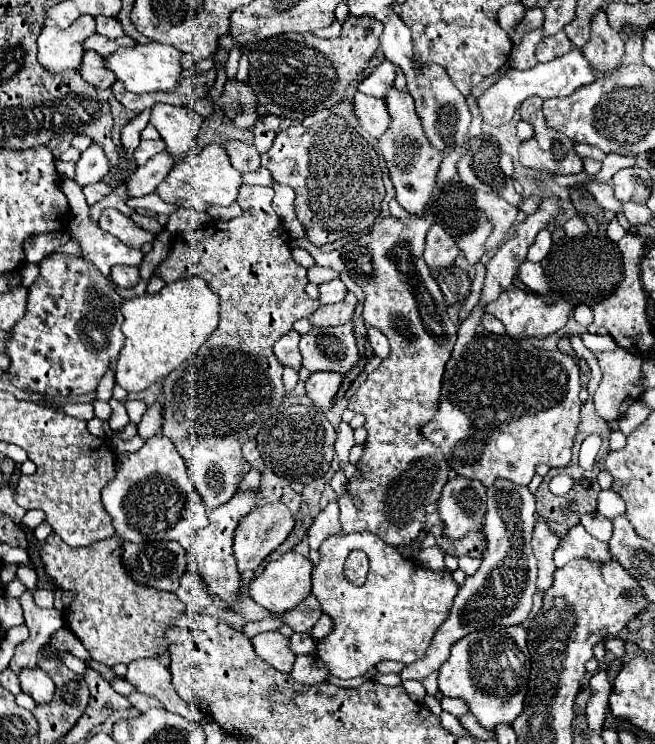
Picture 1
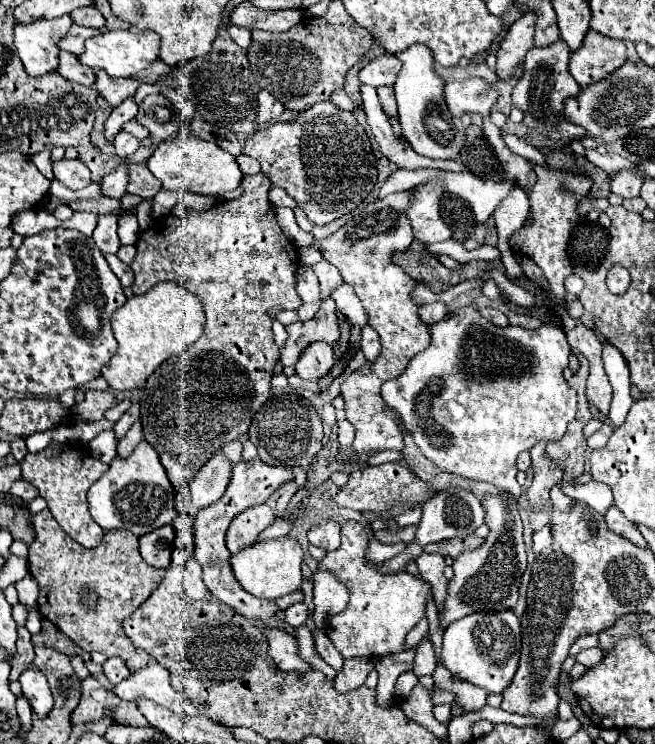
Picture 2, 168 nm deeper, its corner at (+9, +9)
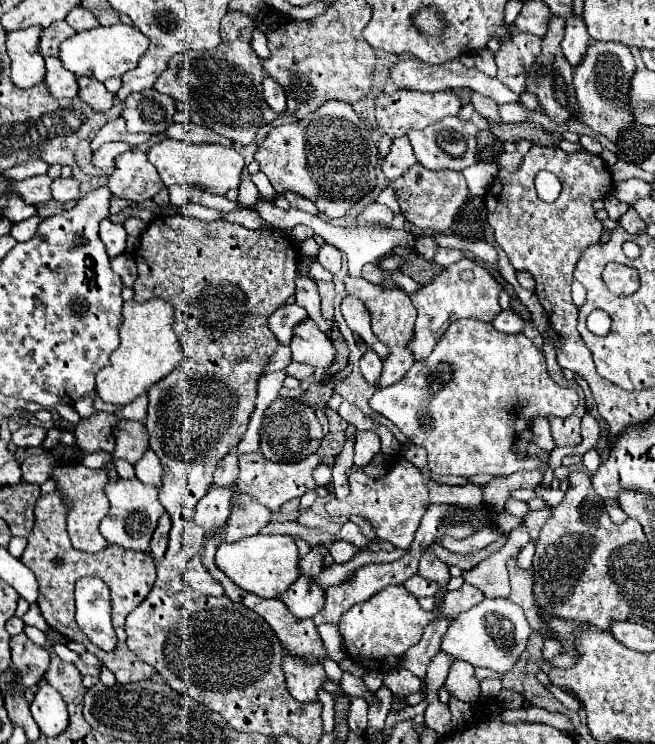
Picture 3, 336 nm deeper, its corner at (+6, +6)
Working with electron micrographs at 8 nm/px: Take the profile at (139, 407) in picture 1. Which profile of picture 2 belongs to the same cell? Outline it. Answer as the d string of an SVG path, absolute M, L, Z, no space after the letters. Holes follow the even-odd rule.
M132 402L132 406L126 410L126 414L116 422L116 426L114 426L114 432L116 432L116 438L120 440L124 434L126 434L126 430L138 420L138 416L140 416L140 408L138 408L138 402Z

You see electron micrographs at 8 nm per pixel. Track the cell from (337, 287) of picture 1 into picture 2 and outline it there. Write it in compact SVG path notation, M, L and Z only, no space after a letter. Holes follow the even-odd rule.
M306 270L298 278L296 286L302 302L318 302L318 276L312 270Z

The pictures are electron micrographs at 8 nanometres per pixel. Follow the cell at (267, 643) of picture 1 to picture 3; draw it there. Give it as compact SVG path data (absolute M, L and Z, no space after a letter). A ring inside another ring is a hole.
M285 653L283 671L287 677L287 689L297 701L301 703L317 701L317 691L323 687L327 679L323 665L315 663L311 667L311 665L301 663L299 659L293 659L289 653Z

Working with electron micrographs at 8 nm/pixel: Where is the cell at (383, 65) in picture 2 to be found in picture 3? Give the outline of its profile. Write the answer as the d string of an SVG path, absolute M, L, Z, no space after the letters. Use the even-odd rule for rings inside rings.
M411 57L411 59L405 59L405 61L397 61L391 67L391 77L393 77L393 81L399 89L445 91L445 89L455 89L455 87L467 87L471 91L477 91L477 93L493 99L495 103L517 103L519 101L519 95L513 93L507 85L499 83L499 79L481 73L477 67L465 67L459 59L447 61L447 63L441 63L441 65L431 65L431 63L423 63L419 59Z

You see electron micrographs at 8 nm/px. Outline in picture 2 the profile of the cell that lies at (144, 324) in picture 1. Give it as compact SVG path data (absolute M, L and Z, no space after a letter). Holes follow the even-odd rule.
M174 280L156 284L146 294L128 298L126 304L112 314L112 332L118 342L118 352L102 368L102 376L116 390L142 386L164 360L186 350L202 336L204 320L202 300Z

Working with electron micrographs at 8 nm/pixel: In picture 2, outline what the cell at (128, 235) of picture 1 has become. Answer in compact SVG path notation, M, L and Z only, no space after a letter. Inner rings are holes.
M112 214L106 216L98 216L98 226L94 230L94 242L100 248L100 252L104 254L116 254L120 248L120 240L118 240L118 218Z

